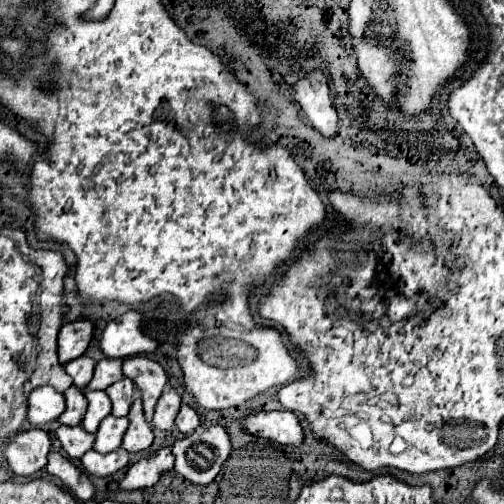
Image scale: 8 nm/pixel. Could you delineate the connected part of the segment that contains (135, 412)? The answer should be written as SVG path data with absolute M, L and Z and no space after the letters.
M136 399L136 401L130 405L128 419L130 419L130 425L128 425L128 429L126 429L124 437L122 437L122 447L124 447L128 453L136 453L136 451L148 449L148 447L152 445L154 433L152 433L150 425L144 421L144 413L142 413L140 399Z

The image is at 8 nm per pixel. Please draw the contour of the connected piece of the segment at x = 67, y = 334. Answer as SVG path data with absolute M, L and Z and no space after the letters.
M74 321L64 323L58 333L58 361L66 365L68 361L84 355L92 337L92 323L90 321Z

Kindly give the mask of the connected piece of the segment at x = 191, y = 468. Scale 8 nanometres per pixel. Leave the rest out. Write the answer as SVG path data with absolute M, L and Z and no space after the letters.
M216 425L202 433L190 433L172 447L176 457L174 471L196 485L208 485L220 473L222 463L232 451L230 437L224 427Z

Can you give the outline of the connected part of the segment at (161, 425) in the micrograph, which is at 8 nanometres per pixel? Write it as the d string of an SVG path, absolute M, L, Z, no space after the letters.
M174 389L164 391L160 395L160 399L158 399L158 403L156 403L152 425L156 429L170 429L174 425L178 409L180 409L180 397L178 397L178 393Z

